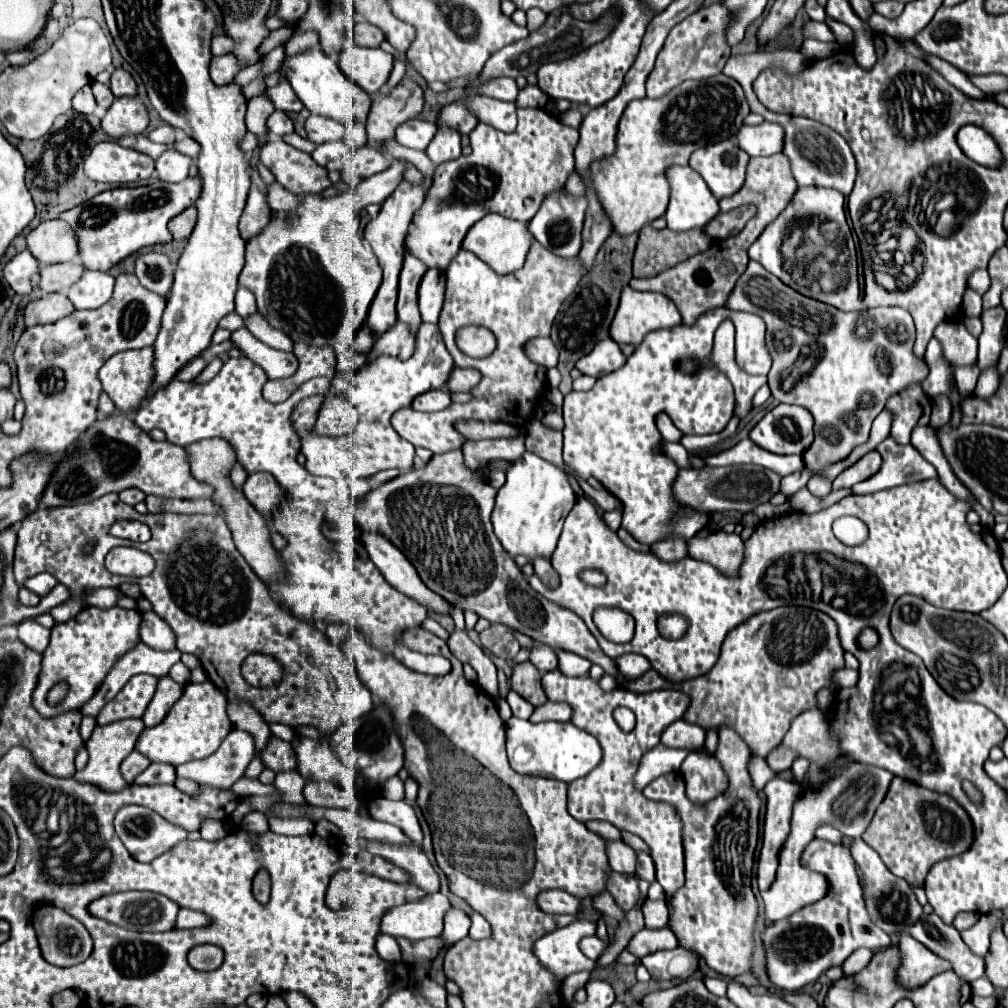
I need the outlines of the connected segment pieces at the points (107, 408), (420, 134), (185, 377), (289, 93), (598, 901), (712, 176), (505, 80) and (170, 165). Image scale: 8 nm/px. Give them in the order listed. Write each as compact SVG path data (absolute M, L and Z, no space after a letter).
M100 393L100 399L98 399L98 419L100 417L108 417L108 415L112 415L116 411L116 407L114 407L114 403L110 401L110 397L106 395L106 393Z
M416 117L416 119L410 119L410 121L402 123L396 129L396 141L400 145L424 151L428 147L428 143L432 141L436 129L438 129L436 123L430 123L430 121L424 121L424 119Z
M198 357L196 361L192 361L192 365L186 365L184 369L180 369L180 381L192 381L194 377L198 377L202 373L202 369L208 365L208 361L204 357Z
M280 79L280 83L272 89L266 91L266 97L272 101L276 111L292 111L298 113L304 109L304 105L300 103L300 99L294 95L292 87L288 87L286 79Z
M604 891L604 893L600 893L600 895L594 895L594 897L592 897L592 907L594 907L596 911L608 911L608 913L610 913L614 919L618 919L618 921L624 919L624 911L616 905L614 897L612 897L608 891Z
M728 139L696 149L690 155L688 165L702 175L716 199L724 199L744 185L748 159L748 153Z
M496 77L496 79L488 79L482 85L478 85L476 93L488 95L500 101L514 101L518 95L518 87L516 87L516 81L510 77Z
M166 149L158 159L156 159L156 171L158 177L166 183L178 183L188 177L188 169L192 165L192 159L188 155L182 155L174 149Z

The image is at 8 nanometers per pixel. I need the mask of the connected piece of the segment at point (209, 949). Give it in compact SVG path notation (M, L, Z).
M198 945L196 947L196 959L188 961L188 963L196 971L214 971L214 969L218 969L222 965L222 959L224 959L224 951L220 947Z

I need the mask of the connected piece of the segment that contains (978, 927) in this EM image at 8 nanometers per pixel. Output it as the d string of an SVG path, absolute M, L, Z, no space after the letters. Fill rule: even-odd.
M1002 911L982 915L982 923L976 923L974 927L970 927L970 929L966 929L966 931L960 933L962 939L966 941L966 945L968 945L974 953L982 953L982 957L988 953L988 947L990 947L990 933L992 933L996 921L1004 921Z

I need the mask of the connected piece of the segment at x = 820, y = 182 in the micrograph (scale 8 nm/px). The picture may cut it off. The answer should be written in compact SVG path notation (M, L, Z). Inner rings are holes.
M742 85L750 111L752 113L762 113L762 117L766 121L778 123L784 127L784 149L782 153L790 159L790 169L792 175L796 177L796 183L802 185L814 185L814 187L830 187L840 191L844 197L850 195L852 187L854 187L854 179L856 179L856 161L854 155L848 147L848 143L844 141L842 135L838 135L836 131L832 131L830 127L816 123L812 119L806 117L792 117L792 115L778 115L772 113L768 109L764 109L760 105L760 101L754 97L752 85Z

